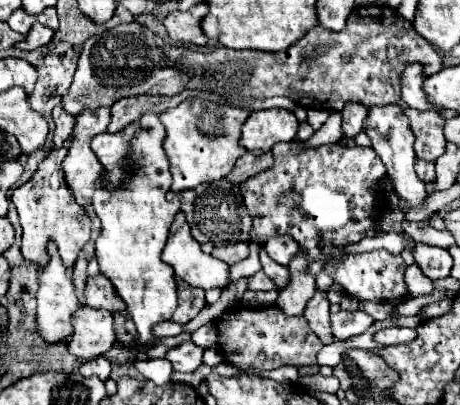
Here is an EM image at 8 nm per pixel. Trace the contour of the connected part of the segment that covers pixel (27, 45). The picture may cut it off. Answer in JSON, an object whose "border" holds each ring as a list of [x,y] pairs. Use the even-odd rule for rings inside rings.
{"border":[[[34,24],[30,28],[30,32],[26,34],[26,38],[16,44],[16,48],[20,48],[20,50],[36,50],[36,48],[44,46],[52,38],[52,34],[54,32],[50,28],[42,26],[42,24]]]}

